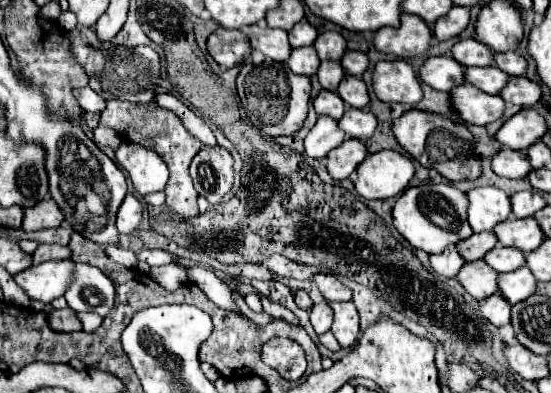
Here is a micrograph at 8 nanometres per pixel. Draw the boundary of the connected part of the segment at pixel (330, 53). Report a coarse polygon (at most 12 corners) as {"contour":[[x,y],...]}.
{"contour":[[330,30],[316,38],[322,60],[340,60],[346,40]]}

